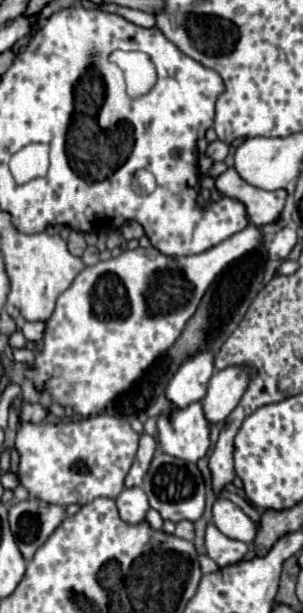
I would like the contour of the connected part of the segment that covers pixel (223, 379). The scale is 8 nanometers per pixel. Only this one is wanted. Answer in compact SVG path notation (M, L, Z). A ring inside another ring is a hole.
M229 366L211 376L207 394L201 400L209 424L219 424L233 412L247 388L247 376L249 368L245 366Z

